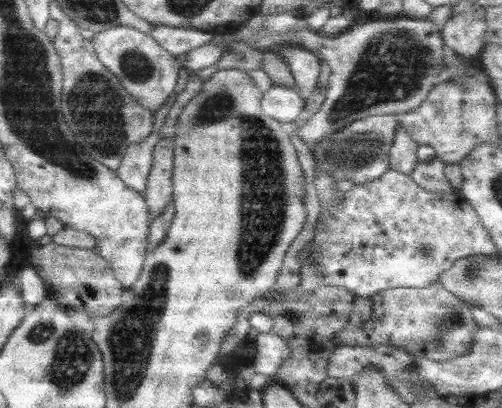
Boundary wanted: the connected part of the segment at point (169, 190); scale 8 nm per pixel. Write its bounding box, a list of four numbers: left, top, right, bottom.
[145,138,174,219]

